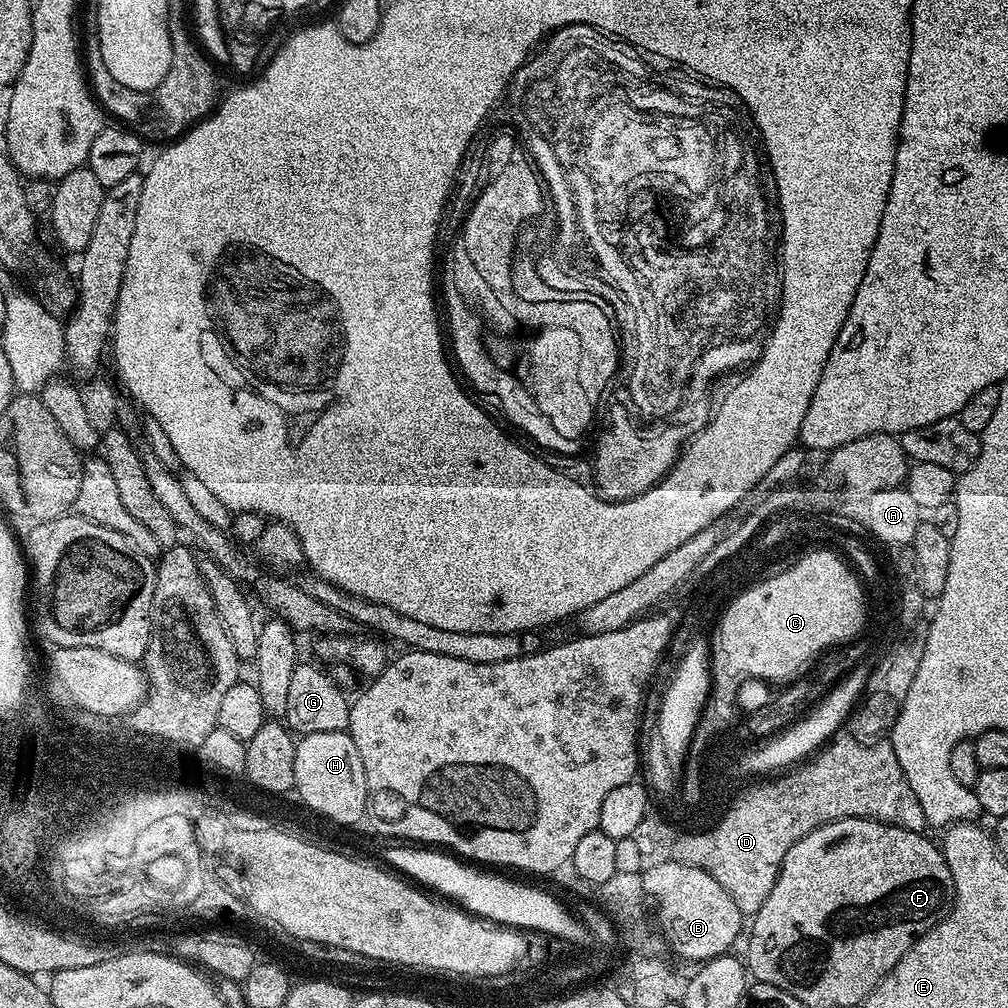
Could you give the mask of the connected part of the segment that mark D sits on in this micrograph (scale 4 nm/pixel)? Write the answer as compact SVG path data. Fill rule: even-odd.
M836 734L807 762L775 778L766 779L763 788L752 788L732 809L731 816L724 820L724 885L720 890L734 898L734 906L738 906L740 913L754 914L762 902L766 902L770 890L774 890L774 882L790 846L832 820L862 818L876 820L879 824L893 824L911 832L925 831L924 811L922 806L918 806L918 798L914 798L910 782L906 782L906 774L902 772L888 772L888 788L834 788L834 782L850 782L850 766L866 766L868 750L882 750L882 740L877 744L862 746L862 742L854 742L852 736Z

